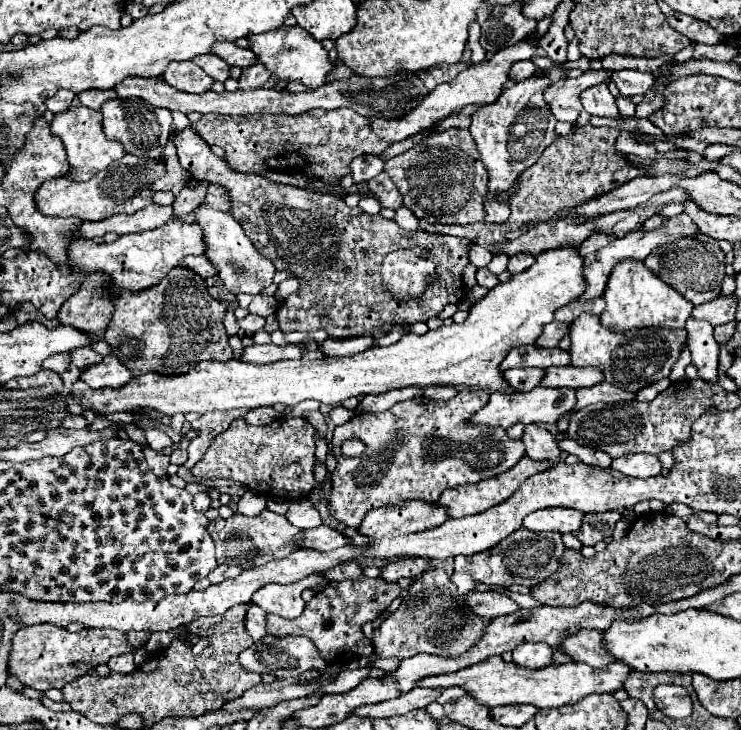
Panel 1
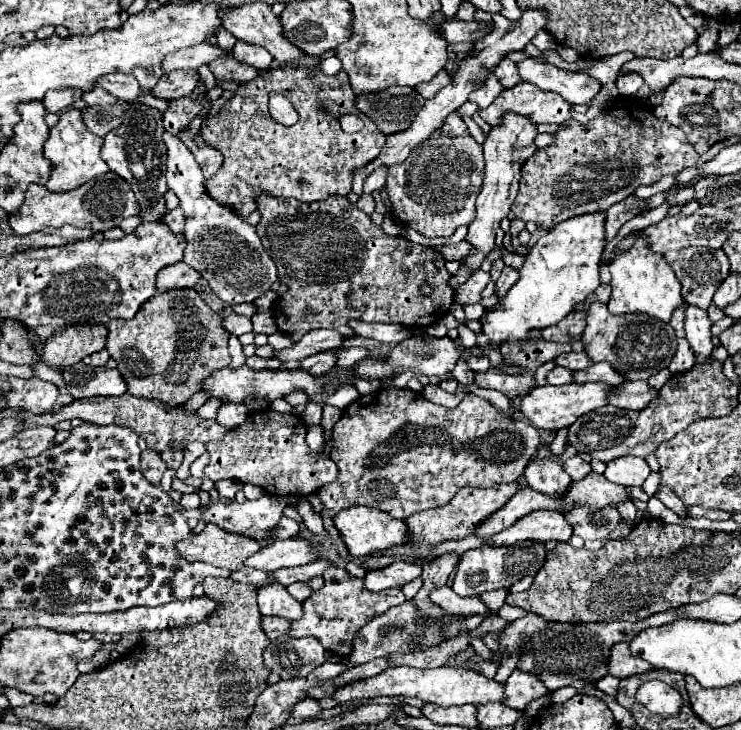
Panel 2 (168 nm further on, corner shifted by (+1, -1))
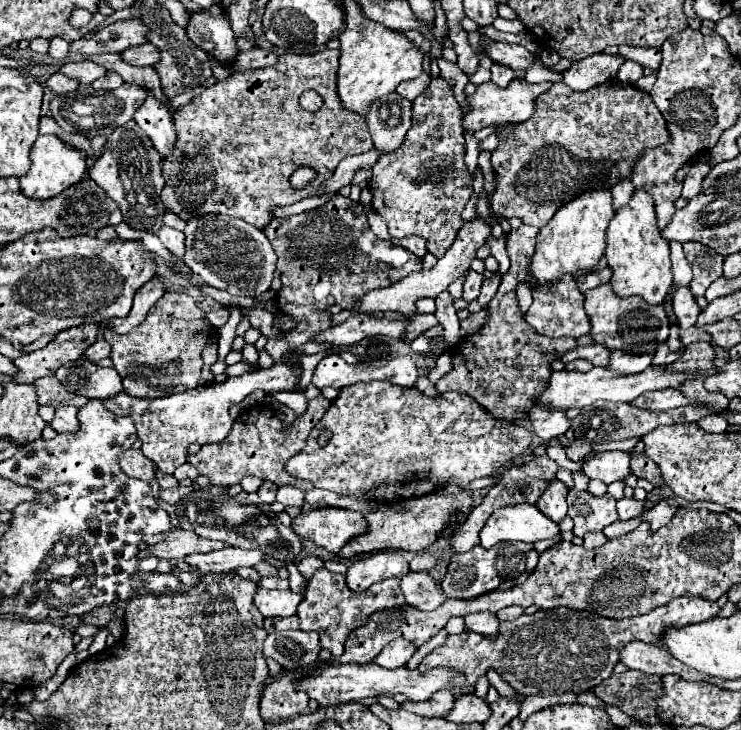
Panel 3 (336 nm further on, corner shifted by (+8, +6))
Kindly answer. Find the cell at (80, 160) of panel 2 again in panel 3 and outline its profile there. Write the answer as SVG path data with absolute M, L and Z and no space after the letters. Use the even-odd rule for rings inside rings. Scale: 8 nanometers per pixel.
M46 134L34 142L32 152L30 152L30 160L32 160L32 168L24 178L20 178L20 188L26 196L44 200L44 198L52 198L52 196L60 194L62 190L76 184L84 176L88 154L82 148L68 146L64 140L60 140L54 134Z

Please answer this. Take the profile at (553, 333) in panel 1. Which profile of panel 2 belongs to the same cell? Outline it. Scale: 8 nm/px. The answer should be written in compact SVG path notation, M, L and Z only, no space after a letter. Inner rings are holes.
M571 311L565 319L561 319L553 327L541 329L541 337L545 341L561 341L561 343L571 343L581 339L583 329L585 329L585 311Z

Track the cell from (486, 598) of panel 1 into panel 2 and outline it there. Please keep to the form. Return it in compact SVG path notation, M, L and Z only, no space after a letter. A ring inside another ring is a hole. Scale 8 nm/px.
M439 587L429 593L429 599L441 607L445 613L451 615L483 615L487 613L487 607L481 599L465 599L453 593L451 587Z

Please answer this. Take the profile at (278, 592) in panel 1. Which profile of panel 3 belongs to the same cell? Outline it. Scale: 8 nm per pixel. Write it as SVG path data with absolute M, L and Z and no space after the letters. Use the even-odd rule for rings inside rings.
M258 588L254 596L254 606L262 616L294 616L302 596L292 590L264 590Z

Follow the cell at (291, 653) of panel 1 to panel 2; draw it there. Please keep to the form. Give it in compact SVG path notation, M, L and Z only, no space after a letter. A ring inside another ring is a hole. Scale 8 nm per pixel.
M285 635L285 639L269 643L263 659L273 673L281 675L281 679L295 679L309 675L325 663L325 649L315 637L295 639Z

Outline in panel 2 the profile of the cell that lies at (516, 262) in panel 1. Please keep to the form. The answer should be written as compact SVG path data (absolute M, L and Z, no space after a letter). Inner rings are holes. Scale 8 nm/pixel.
M505 267L503 273L501 273L501 277L497 279L495 295L497 295L499 299L501 299L503 295L507 295L507 291L517 283L517 279L519 279L519 271L515 271L515 269L511 269L511 267Z

